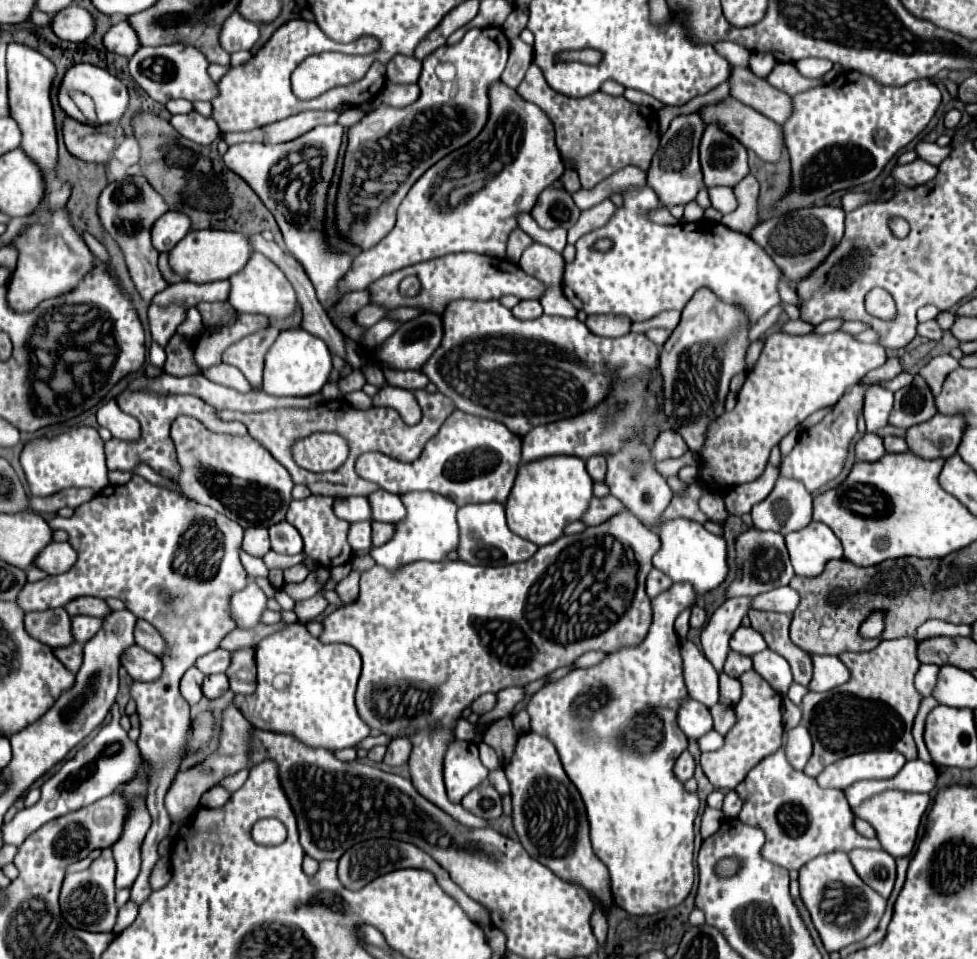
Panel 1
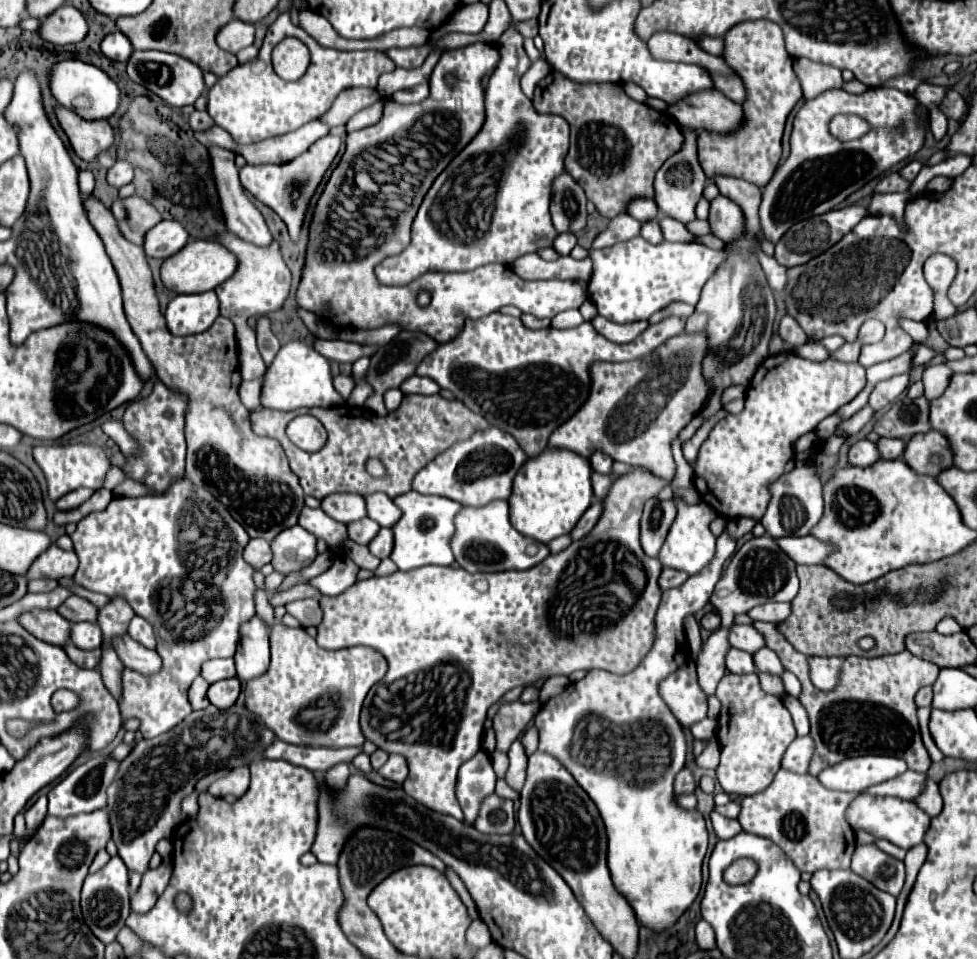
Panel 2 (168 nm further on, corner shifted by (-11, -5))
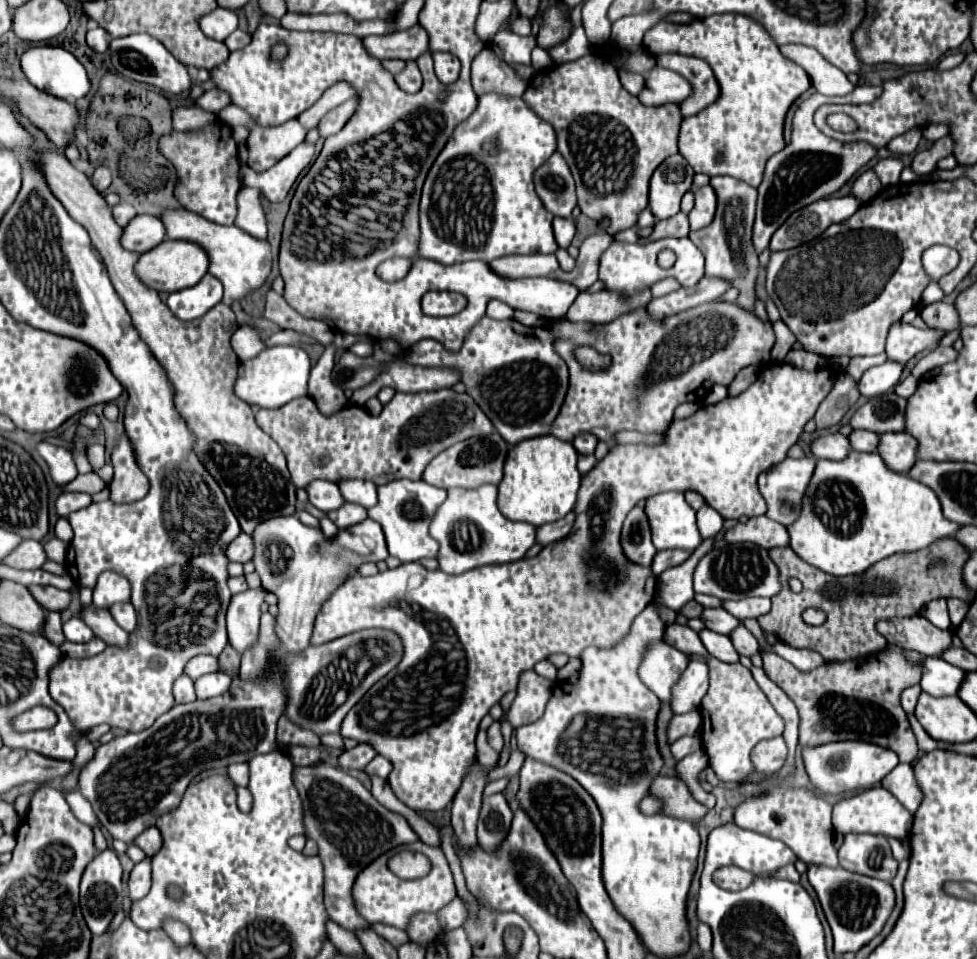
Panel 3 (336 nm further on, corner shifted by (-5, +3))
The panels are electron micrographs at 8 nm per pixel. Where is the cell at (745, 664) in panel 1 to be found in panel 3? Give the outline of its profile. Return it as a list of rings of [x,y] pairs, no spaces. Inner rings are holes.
[[[709,629],[699,631],[699,637],[701,637],[701,641],[703,641],[703,645],[711,657],[725,661],[725,663],[737,663],[739,661],[739,653],[735,651],[729,637],[719,635],[715,631],[709,631]]]

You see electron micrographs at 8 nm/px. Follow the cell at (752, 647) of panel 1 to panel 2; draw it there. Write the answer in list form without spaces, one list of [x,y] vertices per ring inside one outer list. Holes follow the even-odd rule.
[[[731,625],[729,629],[729,643],[735,649],[747,651],[747,653],[755,653],[757,649],[765,647],[763,637],[755,631],[753,625]]]

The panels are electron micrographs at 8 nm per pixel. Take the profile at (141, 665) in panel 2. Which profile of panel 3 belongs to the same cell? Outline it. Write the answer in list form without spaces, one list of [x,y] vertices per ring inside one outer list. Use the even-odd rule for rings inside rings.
[[[95,605],[83,609],[81,613],[83,621],[93,629],[95,637],[103,639],[107,645],[115,645],[115,647],[127,647],[129,645],[129,633],[123,631],[115,619],[111,617],[111,613],[107,609],[97,609]]]

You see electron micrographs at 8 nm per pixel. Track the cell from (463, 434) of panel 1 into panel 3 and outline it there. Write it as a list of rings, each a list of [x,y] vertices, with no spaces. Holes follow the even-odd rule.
[[[493,431],[491,435],[481,435],[481,437],[473,437],[461,443],[455,443],[453,447],[441,451],[423,471],[423,481],[441,489],[453,489],[453,487],[463,487],[463,489],[477,489],[485,483],[493,483],[499,485],[501,477],[503,477],[503,463],[507,459],[507,451],[509,451],[509,443],[505,443],[505,439],[501,439],[501,435],[497,435],[497,431]]]

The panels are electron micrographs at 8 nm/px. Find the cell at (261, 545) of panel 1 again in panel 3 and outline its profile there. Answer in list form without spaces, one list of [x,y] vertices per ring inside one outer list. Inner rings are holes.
[[[241,533],[225,551],[231,561],[247,563],[253,559],[253,537],[247,533]]]

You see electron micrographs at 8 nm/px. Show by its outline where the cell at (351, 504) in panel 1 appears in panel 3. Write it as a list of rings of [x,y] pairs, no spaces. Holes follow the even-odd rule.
[[[313,481],[313,483],[309,483],[307,495],[309,495],[309,501],[311,501],[317,509],[321,509],[321,511],[325,511],[325,513],[335,511],[337,507],[345,505],[345,497],[341,495],[337,483]]]

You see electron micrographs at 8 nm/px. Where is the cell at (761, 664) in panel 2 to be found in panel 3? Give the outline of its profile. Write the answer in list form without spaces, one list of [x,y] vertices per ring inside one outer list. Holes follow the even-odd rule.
[[[739,625],[729,637],[731,637],[731,641],[733,641],[733,645],[735,645],[735,649],[737,649],[739,655],[751,657],[751,655],[759,653],[759,643],[757,643],[757,639],[745,629],[745,625]]]

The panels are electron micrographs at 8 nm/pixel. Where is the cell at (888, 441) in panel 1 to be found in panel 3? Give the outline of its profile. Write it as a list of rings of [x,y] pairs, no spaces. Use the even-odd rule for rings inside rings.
[[[853,431],[849,439],[855,451],[877,451],[879,447],[879,435],[873,431]]]

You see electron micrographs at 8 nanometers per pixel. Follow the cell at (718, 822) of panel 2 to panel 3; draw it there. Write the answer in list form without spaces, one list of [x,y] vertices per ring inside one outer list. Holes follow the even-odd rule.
[[[657,777],[651,785],[651,793],[663,801],[663,813],[675,815],[679,819],[699,819],[707,813],[701,803],[687,805],[687,785],[679,777]]]

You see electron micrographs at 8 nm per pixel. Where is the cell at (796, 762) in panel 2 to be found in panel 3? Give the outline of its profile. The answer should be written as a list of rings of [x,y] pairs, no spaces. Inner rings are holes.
[[[783,737],[761,741],[751,751],[751,761],[755,765],[755,771],[765,773],[765,775],[779,771],[785,765],[785,759],[787,759],[787,745]]]

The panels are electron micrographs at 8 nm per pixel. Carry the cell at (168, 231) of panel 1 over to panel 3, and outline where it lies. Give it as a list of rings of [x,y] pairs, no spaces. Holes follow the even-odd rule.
[[[137,215],[123,233],[123,247],[129,251],[145,253],[163,243],[165,239],[165,225],[159,217],[153,215]]]

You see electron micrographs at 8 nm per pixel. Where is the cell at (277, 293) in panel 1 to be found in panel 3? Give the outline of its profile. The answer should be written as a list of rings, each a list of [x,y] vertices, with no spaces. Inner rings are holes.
[[[187,209],[165,211],[161,215],[161,221],[167,227],[167,239],[193,241],[205,247],[205,251],[209,251],[209,259],[211,259],[209,273],[223,283],[225,305],[233,305],[235,301],[245,299],[249,293],[263,287],[265,281],[269,279],[273,259],[271,259],[271,245],[267,239],[257,239],[235,225],[219,225],[213,221],[205,221],[205,217],[197,213],[189,213]]]

